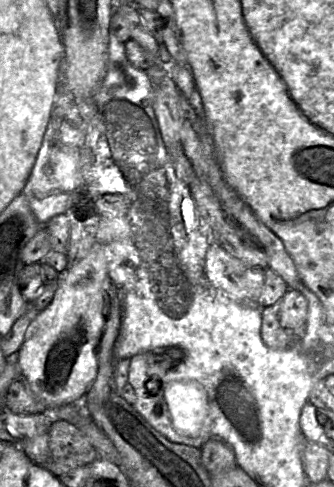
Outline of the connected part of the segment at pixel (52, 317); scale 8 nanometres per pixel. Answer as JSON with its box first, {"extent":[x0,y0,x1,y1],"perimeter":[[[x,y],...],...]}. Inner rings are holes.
{"extent":[18,241,122,409],"perimeter":[[[96,241],[92,244],[90,249],[84,254],[78,256],[73,261],[69,262],[67,269],[59,276],[59,287],[54,294],[51,302],[43,309],[39,309],[37,316],[34,318],[35,329],[32,337],[30,339],[25,339],[18,350],[19,365],[23,376],[27,379],[32,392],[38,397],[44,404],[46,404],[46,409],[57,409],[63,405],[77,401],[78,399],[84,397],[87,391],[90,389],[94,383],[97,373],[98,373],[98,352],[102,339],[105,334],[107,319],[109,317],[109,312],[111,306],[118,306],[120,308],[121,320],[122,320],[122,294],[120,288],[114,283],[110,276],[108,259],[106,254],[106,248],[111,241]]]}

